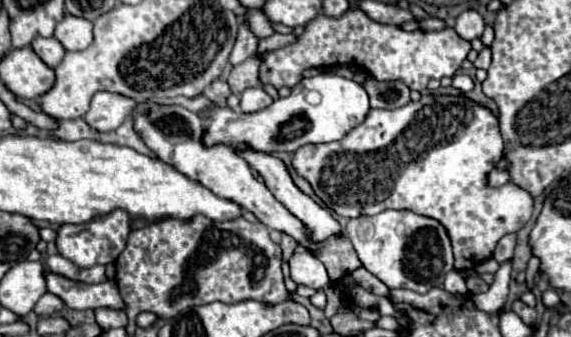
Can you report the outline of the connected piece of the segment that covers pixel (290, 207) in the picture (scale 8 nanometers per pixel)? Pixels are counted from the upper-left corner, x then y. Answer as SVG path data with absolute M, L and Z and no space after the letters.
M243 151L241 157L265 179L265 185L267 185L269 191L275 195L275 199L281 201L281 203L287 207L287 211L289 211L291 215L295 215L295 217L303 223L309 241L321 243L321 241L329 239L331 235L335 235L335 237L341 235L341 225L331 217L331 213L329 213L327 209L319 207L311 197L307 197L305 193L301 193L301 191L295 187L295 183L291 181L291 177L289 177L289 173L287 173L287 169L285 169L285 165L283 165L281 159L277 159L277 157L269 155L269 153L259 153L259 151Z

